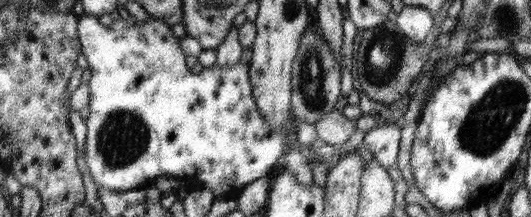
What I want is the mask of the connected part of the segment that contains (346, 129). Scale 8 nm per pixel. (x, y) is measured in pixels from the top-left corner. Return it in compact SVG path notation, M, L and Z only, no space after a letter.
M335 107L330 113L326 113L322 119L314 124L318 138L328 145L342 147L354 134L358 125L355 120L349 120L343 115L342 109Z

